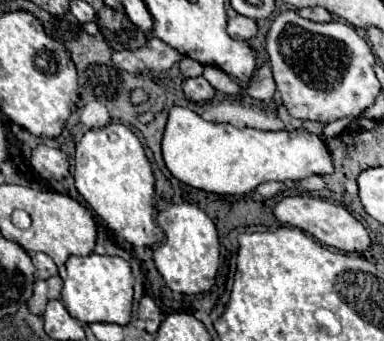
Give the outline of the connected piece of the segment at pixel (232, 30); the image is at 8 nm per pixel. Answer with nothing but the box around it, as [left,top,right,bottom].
[227,16,257,40]

